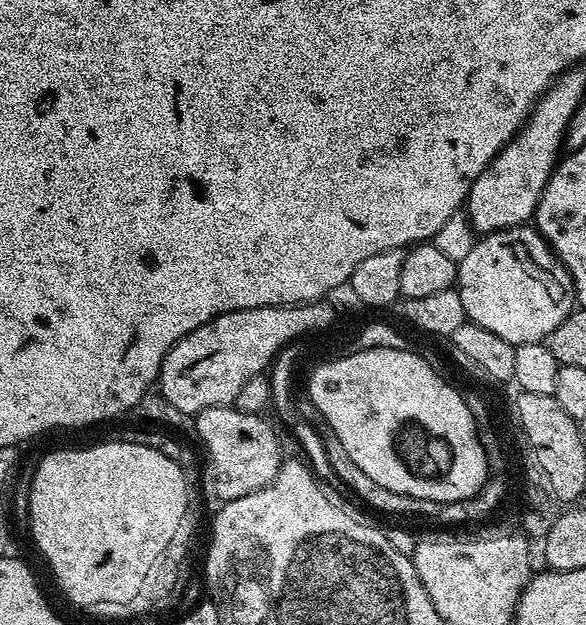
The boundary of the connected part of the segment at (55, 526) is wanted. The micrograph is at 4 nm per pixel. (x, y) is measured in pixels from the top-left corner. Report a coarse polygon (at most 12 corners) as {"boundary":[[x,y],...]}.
{"boundary":[[124,439],[31,477],[31,533],[73,604],[125,603],[189,487]]}

